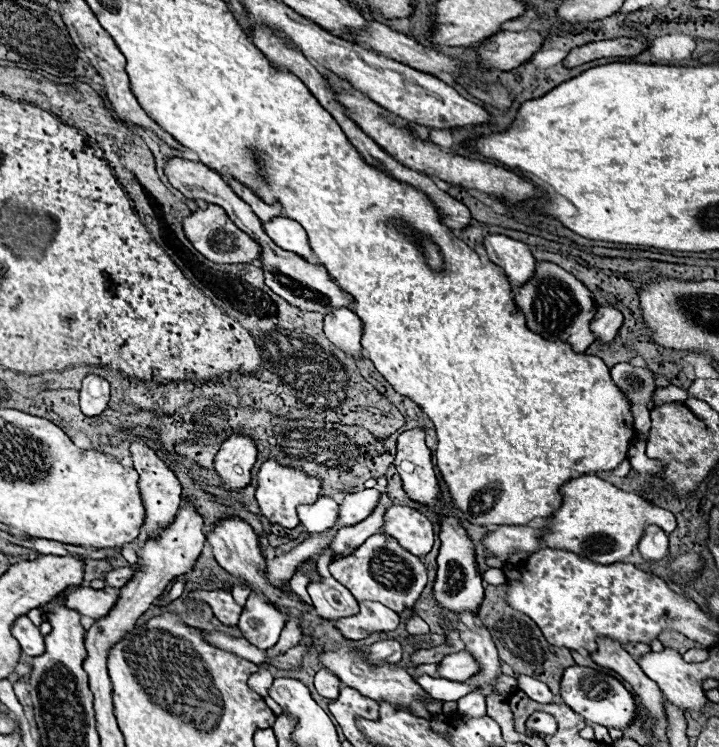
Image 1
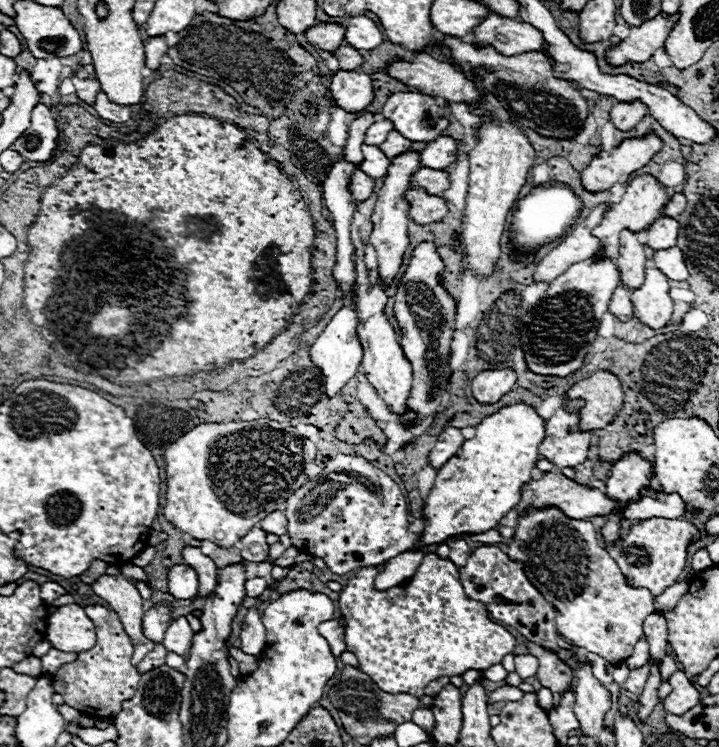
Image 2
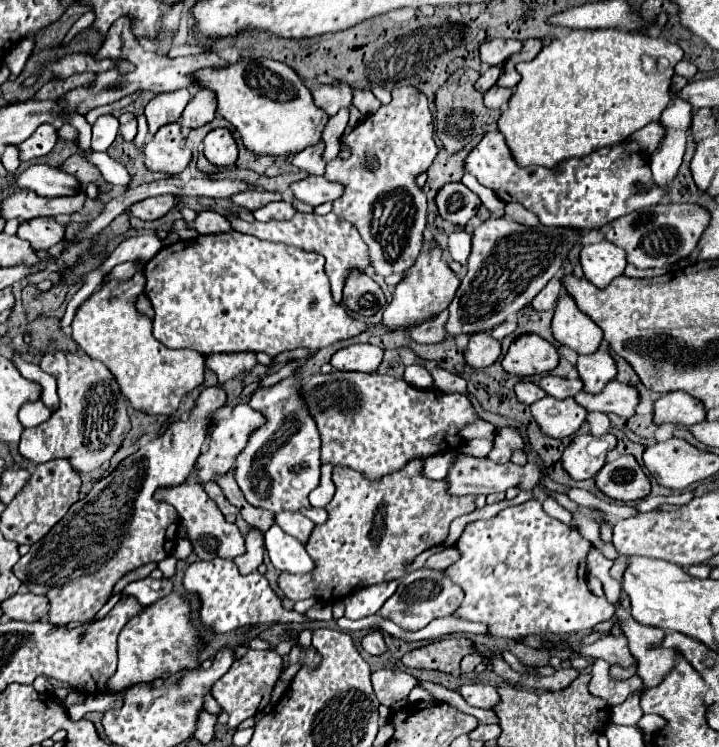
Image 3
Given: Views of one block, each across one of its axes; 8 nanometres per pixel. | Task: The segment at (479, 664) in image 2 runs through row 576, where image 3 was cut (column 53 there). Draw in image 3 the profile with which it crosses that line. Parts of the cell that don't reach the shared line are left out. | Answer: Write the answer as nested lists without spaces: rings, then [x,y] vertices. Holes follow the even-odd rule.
[[[48,352],[40,360],[40,368],[56,376],[60,406],[46,422],[22,432],[20,454],[34,464],[68,458],[74,470],[82,474],[100,468],[118,452],[132,428],[128,416],[128,400],[120,392],[118,382],[102,362],[82,352]]]

